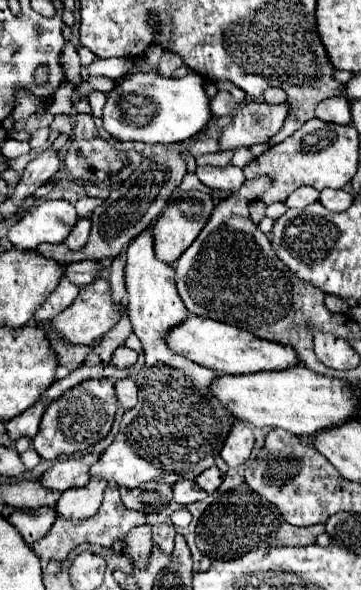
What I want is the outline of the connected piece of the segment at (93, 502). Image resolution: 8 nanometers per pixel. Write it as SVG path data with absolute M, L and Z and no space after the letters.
M92 478L88 482L88 486L82 488L70 488L66 490L58 504L56 504L56 512L62 518L74 520L74 518L90 518L102 502L102 494L106 490L108 482L100 480L100 478Z

